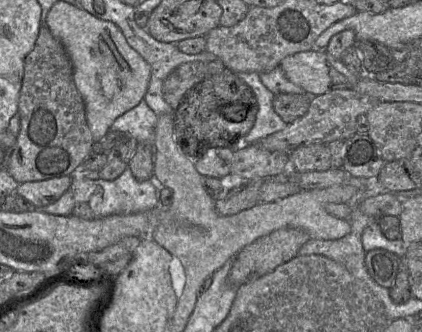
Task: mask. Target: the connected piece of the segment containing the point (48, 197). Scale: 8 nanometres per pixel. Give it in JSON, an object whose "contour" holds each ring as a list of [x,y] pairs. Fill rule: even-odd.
{"contour":[[[71,177],[20,183],[16,193],[27,199],[36,208],[57,201],[70,187]]]}

